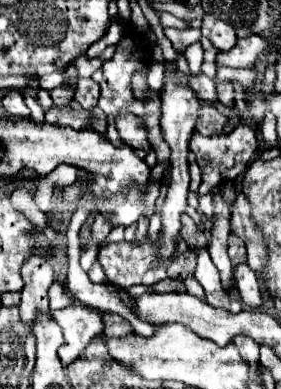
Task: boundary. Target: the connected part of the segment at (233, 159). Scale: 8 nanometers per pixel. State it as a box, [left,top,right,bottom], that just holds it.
[190,125,258,193]

